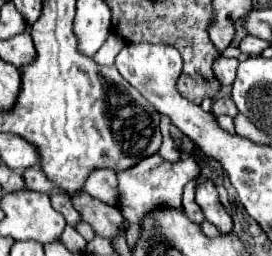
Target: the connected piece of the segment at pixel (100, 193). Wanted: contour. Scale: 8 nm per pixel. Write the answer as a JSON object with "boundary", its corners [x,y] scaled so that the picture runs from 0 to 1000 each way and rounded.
{"boundary":[[[390,652],[338,660],[309,715],[309,746],[397,801],[426,801],[426,684],[419,684],[419,668],[390,660]]]}

